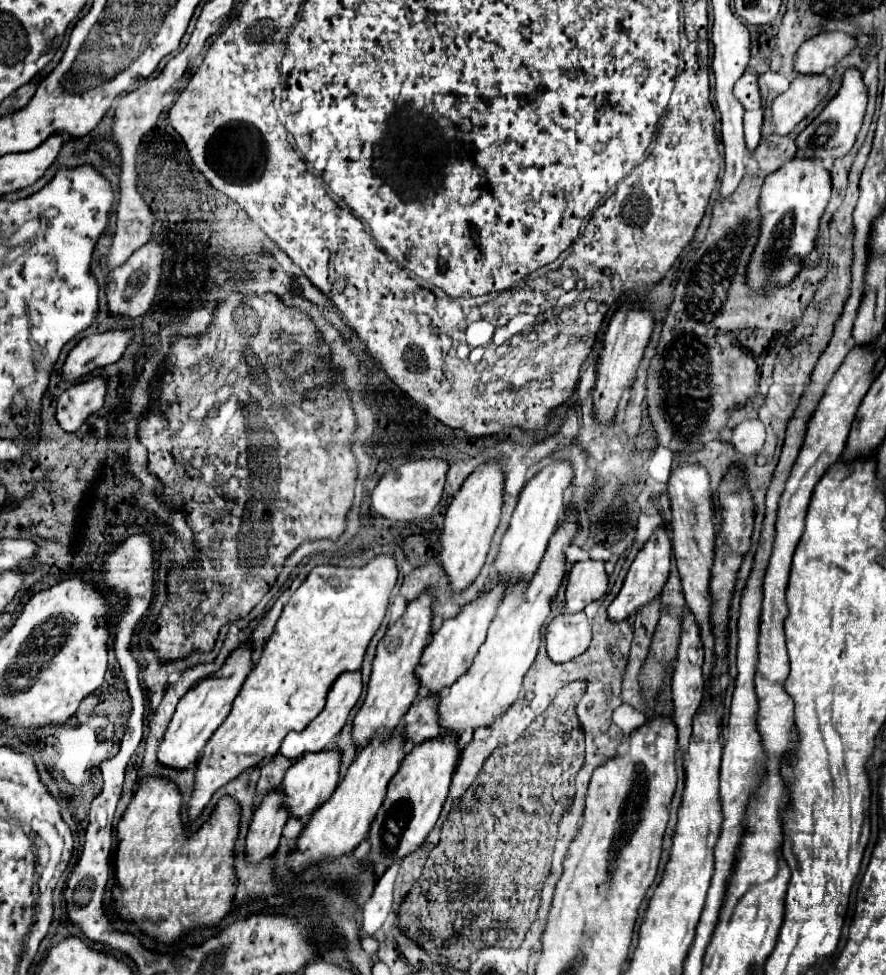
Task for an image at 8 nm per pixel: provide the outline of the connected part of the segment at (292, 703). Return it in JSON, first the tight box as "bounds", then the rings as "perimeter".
{"bounds":[189,554,397,818],"perimeter":[[[379,554],[363,568],[321,564],[309,572],[285,604],[271,638],[233,702],[231,714],[201,752],[189,802],[191,818],[201,814],[223,784],[265,756],[275,756],[287,732],[303,730],[323,710],[327,690],[341,672],[361,668],[365,650],[385,618],[397,576],[397,562],[391,554]]]}

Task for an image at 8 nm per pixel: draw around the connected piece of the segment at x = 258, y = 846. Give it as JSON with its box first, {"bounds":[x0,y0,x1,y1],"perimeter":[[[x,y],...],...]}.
{"bounds":[245,792,289,862],"perimeter":[[[269,792],[259,808],[255,810],[253,822],[249,826],[245,852],[251,862],[259,862],[261,858],[273,854],[281,840],[281,830],[289,820],[289,810],[283,806],[283,792]]]}

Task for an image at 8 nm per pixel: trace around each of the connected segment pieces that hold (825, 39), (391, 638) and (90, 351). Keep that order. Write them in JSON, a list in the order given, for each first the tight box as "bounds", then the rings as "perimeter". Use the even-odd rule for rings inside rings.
[{"bounds":[795,32,857,74],"perimeter":[[[821,32],[801,44],[795,56],[799,74],[821,74],[833,68],[857,46],[857,38],[847,32]]]},{"bounds":[353,592,433,746],"perimeter":[[[423,592],[417,600],[411,600],[405,614],[395,624],[391,624],[385,636],[379,640],[373,672],[367,684],[367,698],[353,720],[353,740],[357,746],[367,744],[375,736],[385,738],[393,728],[399,726],[411,702],[417,698],[419,680],[415,676],[415,666],[419,664],[419,656],[423,654],[423,648],[427,646],[427,640],[433,632],[431,604],[433,596],[429,592]]]},{"bounds":[63,330,133,380],"perimeter":[[[107,330],[103,334],[91,334],[83,338],[67,356],[63,366],[63,376],[67,380],[77,380],[95,368],[117,362],[125,348],[133,342],[133,330]]]}]

